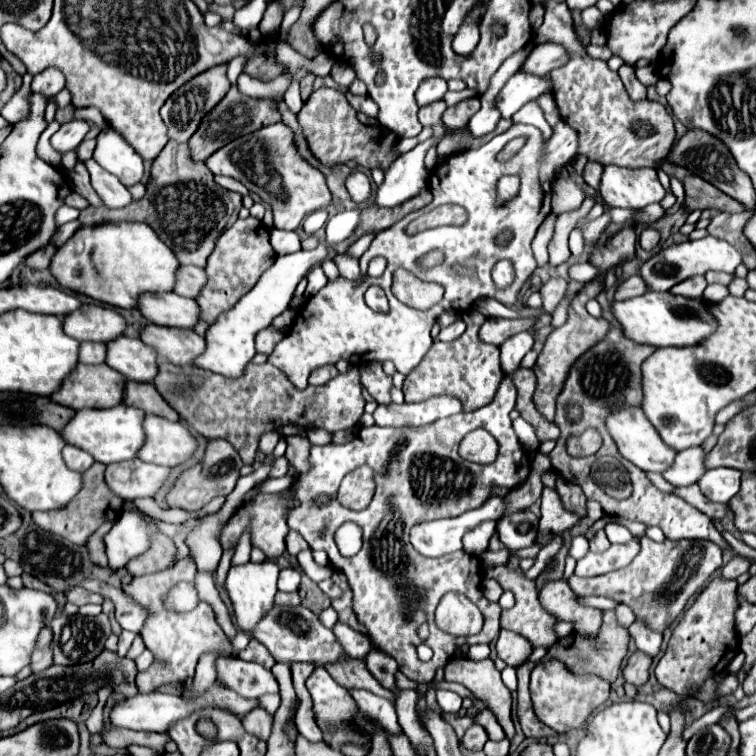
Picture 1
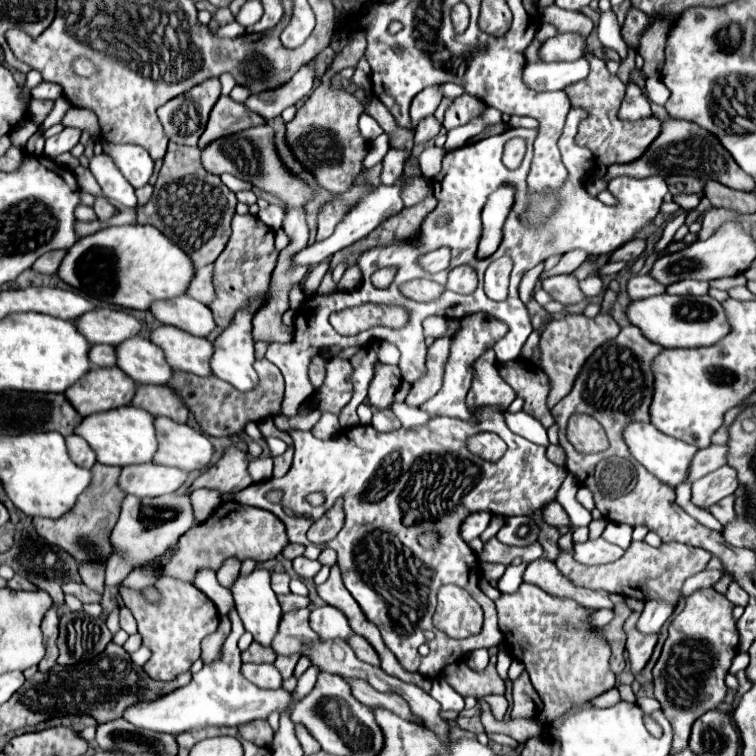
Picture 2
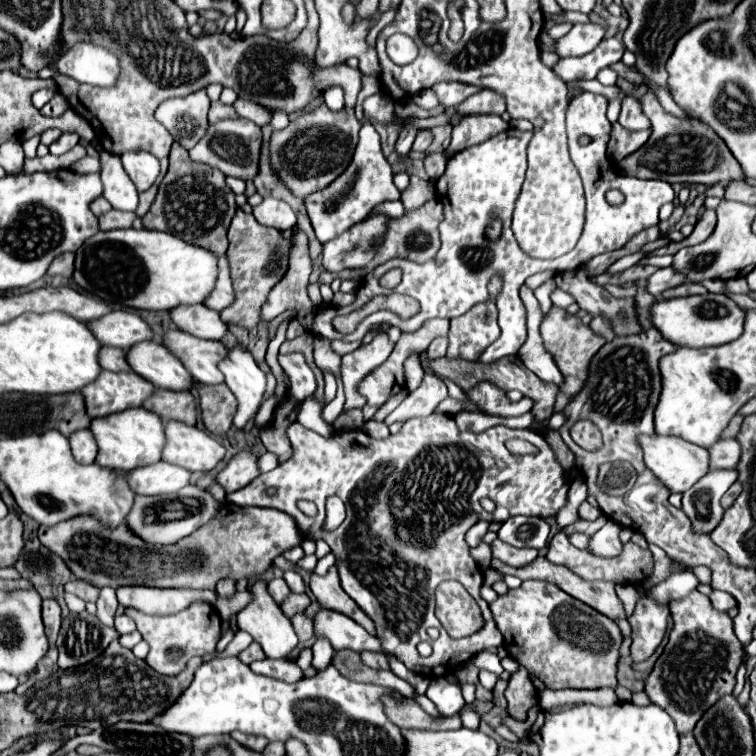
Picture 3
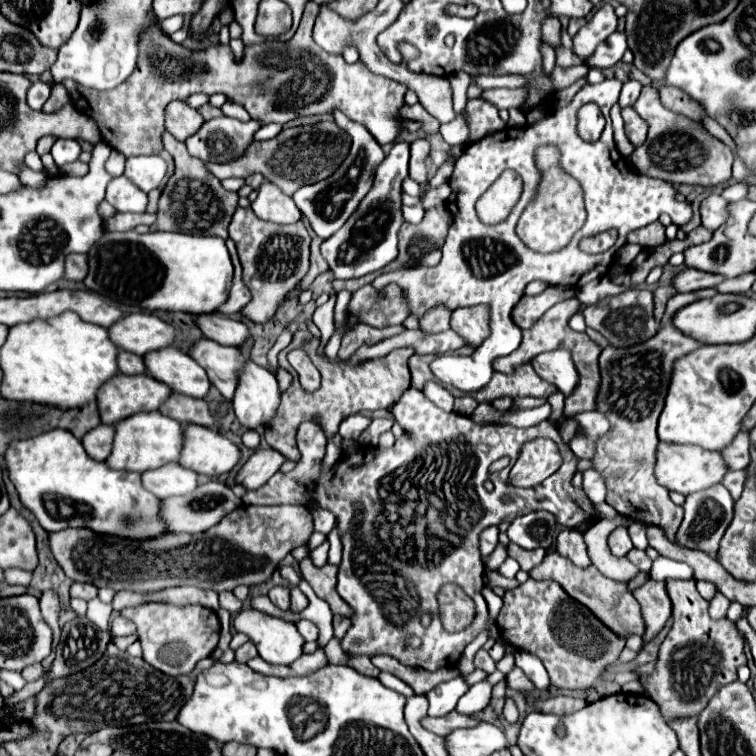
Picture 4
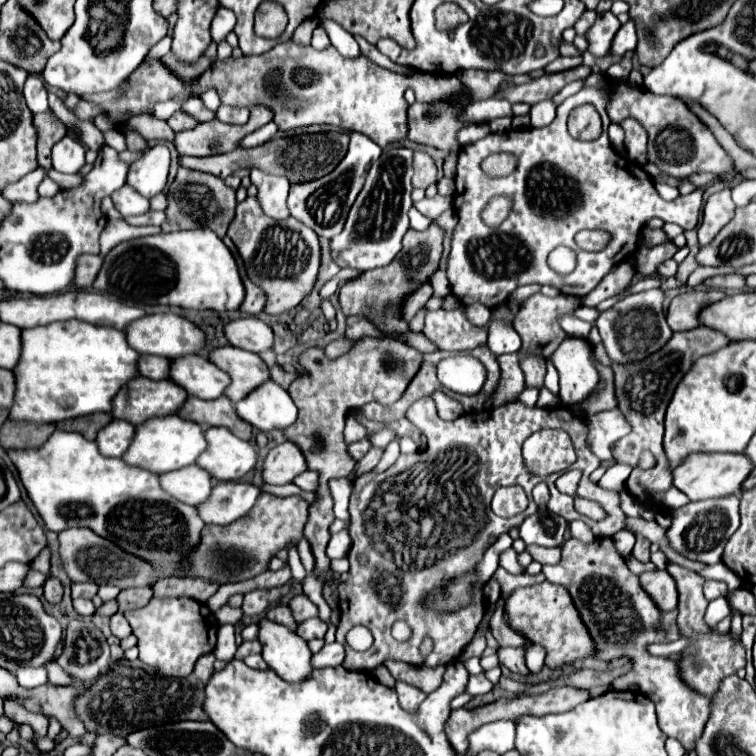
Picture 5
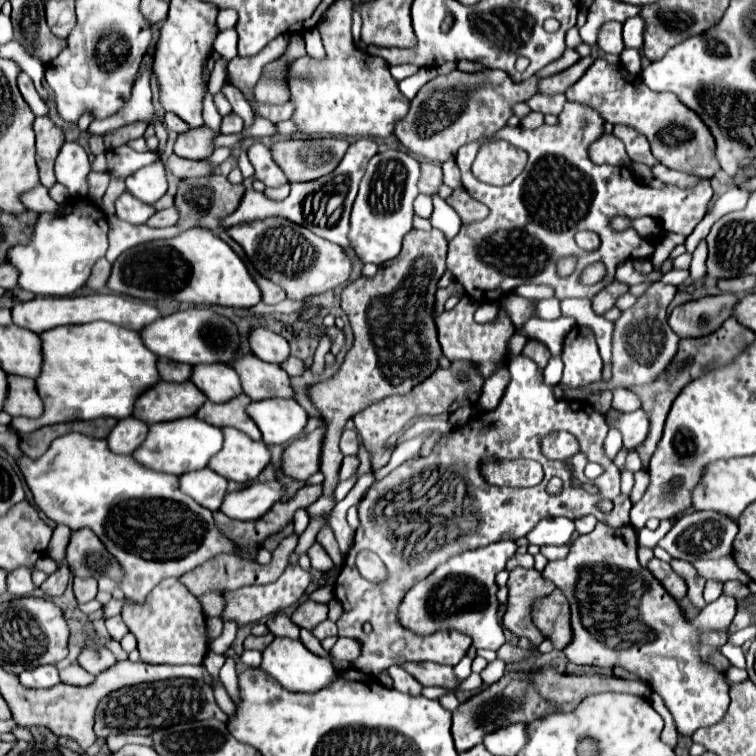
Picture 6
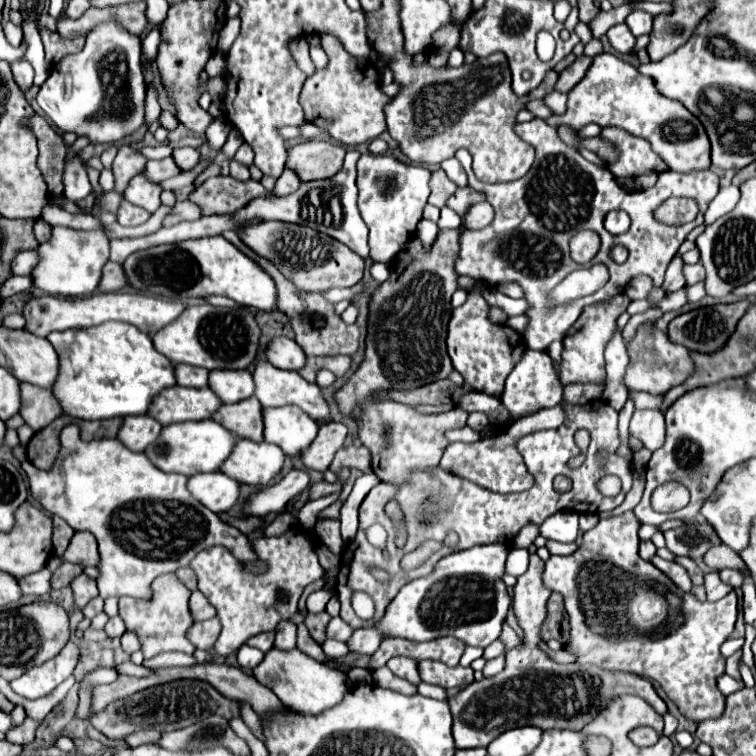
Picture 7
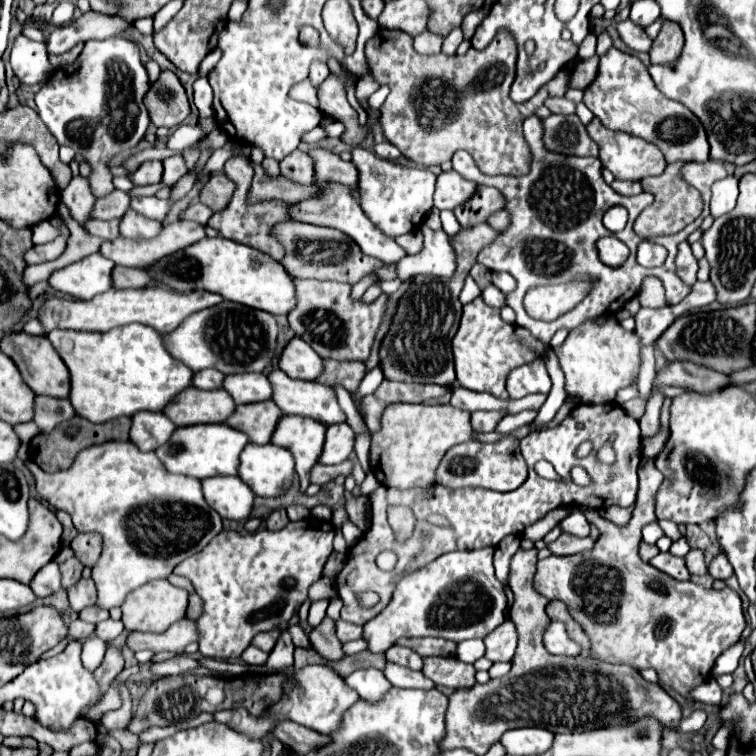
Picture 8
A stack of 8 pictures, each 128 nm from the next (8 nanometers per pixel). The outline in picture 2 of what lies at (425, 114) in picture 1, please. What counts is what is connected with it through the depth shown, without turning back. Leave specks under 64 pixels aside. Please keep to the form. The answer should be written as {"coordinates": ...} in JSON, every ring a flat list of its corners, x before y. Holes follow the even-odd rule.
{"coordinates":[[434,116,424,118,424,120,418,124,416,132,414,132,414,144,424,144,424,142,430,142,432,138,436,138,436,136,438,136,440,128,442,128,442,126,436,122,436,118,434,118]]}

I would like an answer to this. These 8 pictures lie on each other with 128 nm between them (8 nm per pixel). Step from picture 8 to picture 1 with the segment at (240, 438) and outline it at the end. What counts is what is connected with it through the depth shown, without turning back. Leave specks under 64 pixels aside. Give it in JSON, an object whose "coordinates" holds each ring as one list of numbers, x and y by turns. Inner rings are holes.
{"coordinates":[[118,404,108,410,78,410,76,416,70,420,70,424,60,432,66,444,78,446,94,456,96,462,102,464,114,464,136,458,136,452,140,452,144,444,144,412,130,408,126,404]]}

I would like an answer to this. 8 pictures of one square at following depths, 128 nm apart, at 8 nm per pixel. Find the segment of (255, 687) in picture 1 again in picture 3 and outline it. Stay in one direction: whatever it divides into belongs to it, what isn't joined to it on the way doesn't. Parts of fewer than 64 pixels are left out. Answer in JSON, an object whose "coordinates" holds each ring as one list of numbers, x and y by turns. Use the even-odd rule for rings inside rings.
{"coordinates":[[258,660,250,664,252,672,256,674,264,674,264,676,272,676,284,682,298,682,302,680,304,672,302,668,294,662,294,660]]}

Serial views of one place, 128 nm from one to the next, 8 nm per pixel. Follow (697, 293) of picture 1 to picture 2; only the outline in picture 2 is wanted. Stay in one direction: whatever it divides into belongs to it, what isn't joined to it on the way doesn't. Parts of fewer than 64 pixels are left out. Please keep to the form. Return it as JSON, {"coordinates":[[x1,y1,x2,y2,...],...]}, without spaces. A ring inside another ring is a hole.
{"coordinates":[[682,280,666,288,668,294,706,294,708,282,696,282,696,280]]}

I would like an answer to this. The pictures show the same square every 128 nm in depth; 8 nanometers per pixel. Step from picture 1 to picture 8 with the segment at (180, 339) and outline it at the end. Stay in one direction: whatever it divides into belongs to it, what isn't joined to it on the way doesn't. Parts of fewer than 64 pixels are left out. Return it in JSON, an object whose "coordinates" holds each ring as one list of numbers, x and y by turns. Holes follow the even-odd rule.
{"coordinates":[[282,370,270,372,268,380,272,380,274,388,272,400,282,412,314,418,326,426,346,422,346,414,342,412,336,392,330,386,320,382,294,380]]}

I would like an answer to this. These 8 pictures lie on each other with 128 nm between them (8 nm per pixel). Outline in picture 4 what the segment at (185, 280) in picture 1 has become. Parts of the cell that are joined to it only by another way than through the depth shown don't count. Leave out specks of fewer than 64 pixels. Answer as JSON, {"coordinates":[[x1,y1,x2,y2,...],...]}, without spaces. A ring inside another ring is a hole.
{"coordinates":[[230,238,225,241,225,244,234,266,234,280,232,280,232,288,230,288,230,298,228,298,226,304,222,304,218,308,218,312,230,316,230,314,238,314,248,304,248,300,252,300,252,298,250,298,248,286,242,280,242,266,238,258,236,245]]}

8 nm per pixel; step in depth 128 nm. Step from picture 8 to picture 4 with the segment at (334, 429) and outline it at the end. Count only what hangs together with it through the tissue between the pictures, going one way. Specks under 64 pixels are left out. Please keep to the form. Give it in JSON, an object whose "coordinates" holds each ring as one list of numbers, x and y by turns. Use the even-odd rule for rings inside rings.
{"coordinates":[[260,448,242,466,236,480,244,484,248,490,256,490,264,486,272,478,272,474,280,472,280,466,284,462,286,462,286,456,280,456,280,452,274,452,274,448,266,448,266,450]]}

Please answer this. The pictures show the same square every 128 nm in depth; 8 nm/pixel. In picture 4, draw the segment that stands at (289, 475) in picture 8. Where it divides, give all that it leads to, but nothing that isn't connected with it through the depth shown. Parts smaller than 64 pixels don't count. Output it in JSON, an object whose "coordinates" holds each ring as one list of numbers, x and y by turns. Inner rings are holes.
{"coordinates":[[188,426,184,430,184,450,180,464,198,474,216,478,228,474,240,462,240,448,216,428]]}

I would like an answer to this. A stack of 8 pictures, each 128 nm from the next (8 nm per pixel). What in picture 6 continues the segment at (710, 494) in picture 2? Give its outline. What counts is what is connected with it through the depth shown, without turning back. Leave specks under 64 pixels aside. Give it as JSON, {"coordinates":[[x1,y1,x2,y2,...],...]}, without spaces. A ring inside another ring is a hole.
{"coordinates":[[686,512,678,518,678,522,672,526,672,530,658,542,660,548,664,548,672,558,696,562,702,554,710,558,720,558,724,554,732,552,732,542,738,532,738,524,730,518,716,514,716,512]]}

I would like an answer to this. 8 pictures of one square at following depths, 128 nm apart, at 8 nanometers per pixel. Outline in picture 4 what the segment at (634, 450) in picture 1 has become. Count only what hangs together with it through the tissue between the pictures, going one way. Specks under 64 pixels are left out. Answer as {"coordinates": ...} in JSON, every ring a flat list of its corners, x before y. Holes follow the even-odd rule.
{"coordinates":[[658,444,656,452,656,478,658,482,674,492,680,492,684,496,692,492,700,492,706,488,712,488,716,484,722,484,724,476,728,474,728,464,724,464,720,452,710,452,700,446,688,446,688,444]]}

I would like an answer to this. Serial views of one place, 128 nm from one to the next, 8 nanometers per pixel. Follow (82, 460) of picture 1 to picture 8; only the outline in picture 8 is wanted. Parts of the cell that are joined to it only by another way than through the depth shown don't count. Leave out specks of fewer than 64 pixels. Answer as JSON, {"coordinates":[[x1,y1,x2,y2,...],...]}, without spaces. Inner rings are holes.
{"coordinates":[[138,412,132,416,130,440,144,452,156,450,160,444,166,444,172,438,178,426,164,412]]}

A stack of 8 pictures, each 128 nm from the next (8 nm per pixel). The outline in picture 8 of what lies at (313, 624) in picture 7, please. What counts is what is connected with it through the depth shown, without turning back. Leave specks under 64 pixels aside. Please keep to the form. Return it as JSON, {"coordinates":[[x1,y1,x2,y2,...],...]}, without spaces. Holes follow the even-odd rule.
{"coordinates":[[324,618,312,632,310,632,310,644,314,650,318,650,320,656,326,660,342,660,346,654,342,650,342,642,336,636,334,622,330,618]]}

